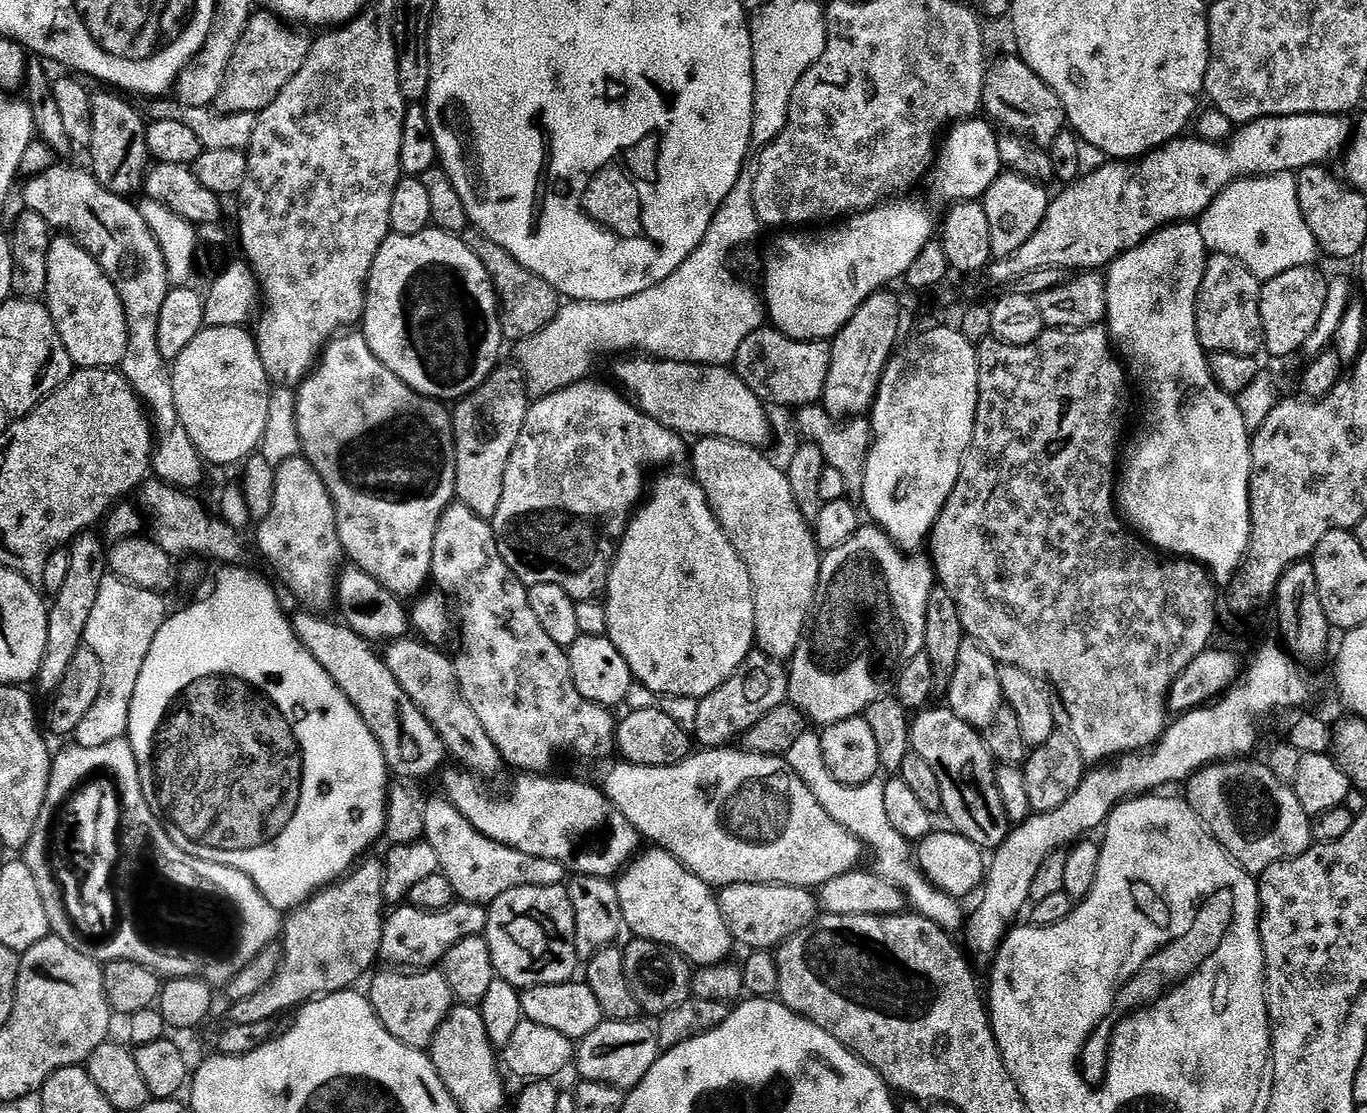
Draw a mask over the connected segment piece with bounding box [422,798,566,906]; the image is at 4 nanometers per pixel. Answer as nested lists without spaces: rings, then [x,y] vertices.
[[[447,798],[439,799],[423,805],[423,839],[434,846],[439,872],[446,882],[450,882],[452,895],[457,901],[487,906],[506,894],[506,890],[565,883],[566,873],[558,862],[550,862],[550,858],[534,858],[534,854],[522,854],[522,850],[514,850],[510,846],[502,846],[502,842],[486,838],[486,834],[472,827],[472,823]]]

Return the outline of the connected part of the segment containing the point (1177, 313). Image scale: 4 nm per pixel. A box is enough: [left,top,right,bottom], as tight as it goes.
[1104,222,1252,586]

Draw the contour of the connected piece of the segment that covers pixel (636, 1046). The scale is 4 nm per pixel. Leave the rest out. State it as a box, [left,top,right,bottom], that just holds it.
[574,1020,662,1090]

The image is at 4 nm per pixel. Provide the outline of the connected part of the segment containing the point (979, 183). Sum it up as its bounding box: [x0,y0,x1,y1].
[939,118,1002,202]

